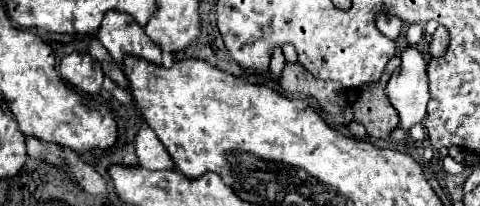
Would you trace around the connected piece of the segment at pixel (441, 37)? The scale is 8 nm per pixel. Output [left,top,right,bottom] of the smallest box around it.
[429,26,449,58]

